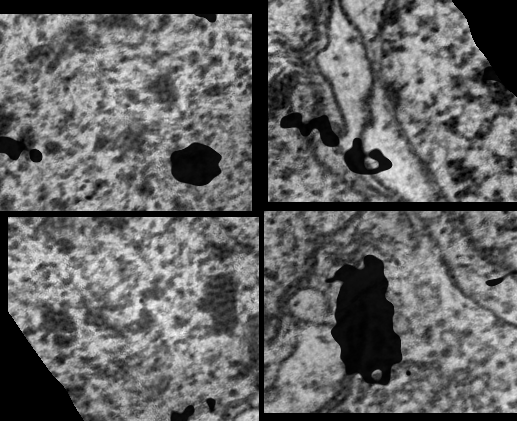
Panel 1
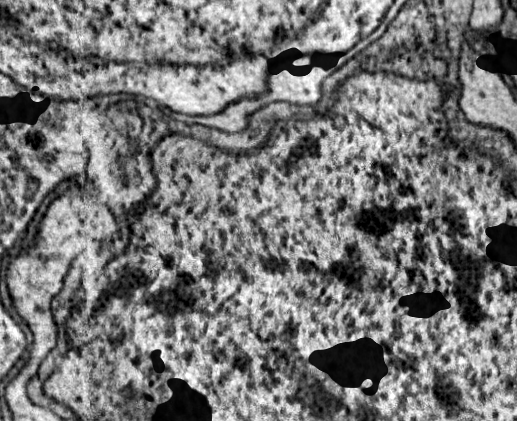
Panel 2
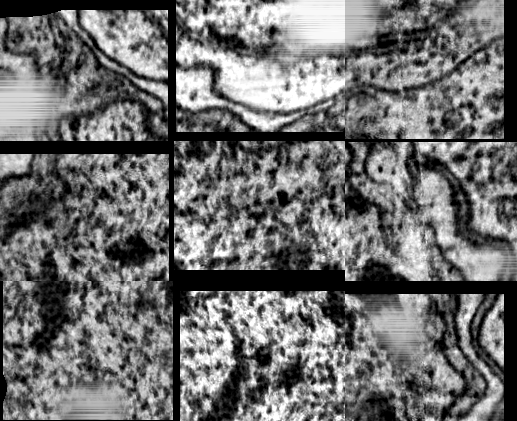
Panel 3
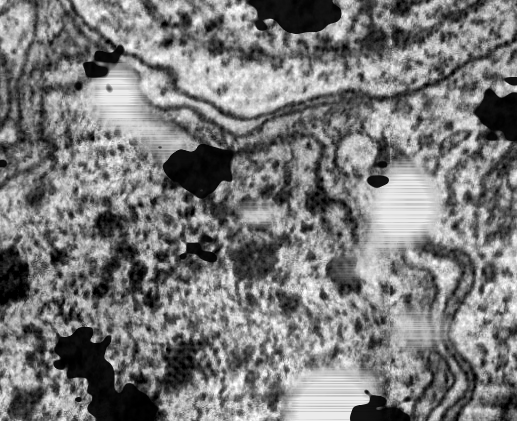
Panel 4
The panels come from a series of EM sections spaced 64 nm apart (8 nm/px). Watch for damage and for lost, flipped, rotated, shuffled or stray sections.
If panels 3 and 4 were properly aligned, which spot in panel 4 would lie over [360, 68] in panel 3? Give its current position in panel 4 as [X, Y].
[349, 70]

